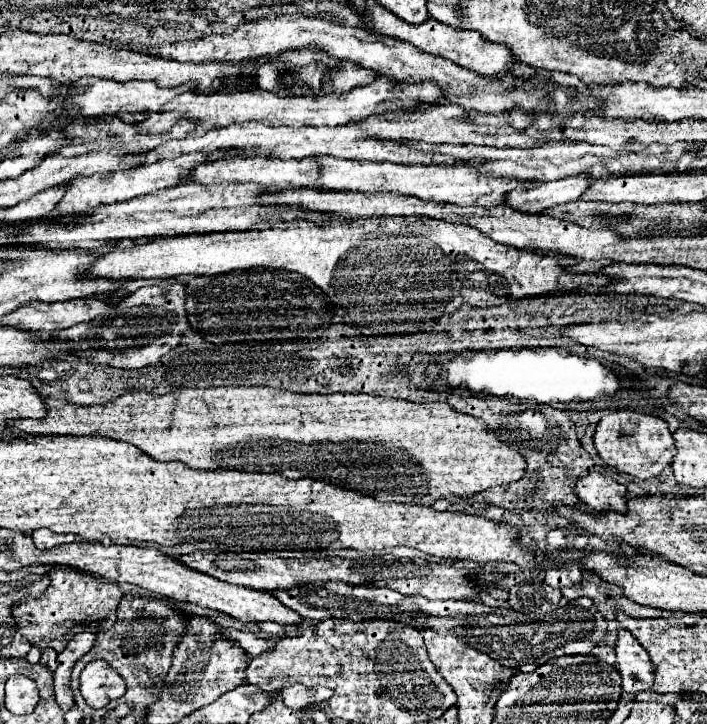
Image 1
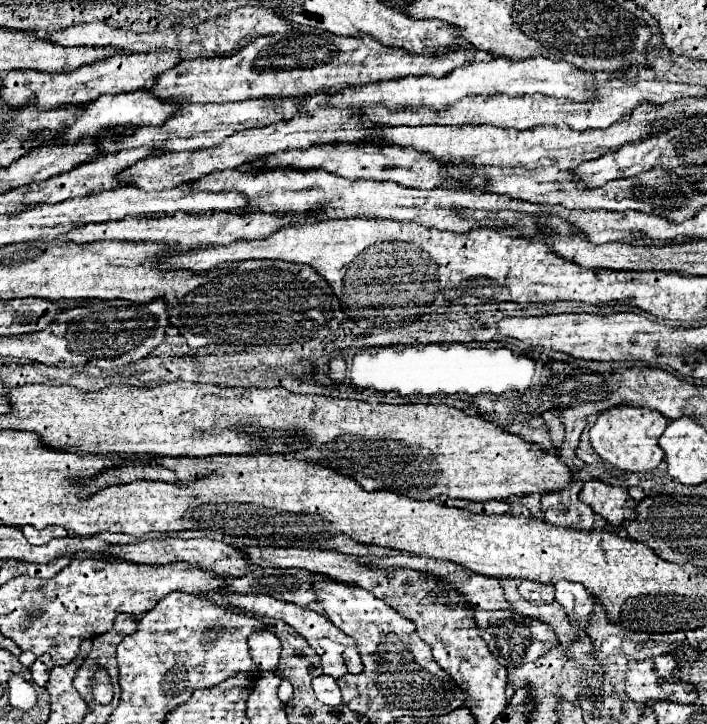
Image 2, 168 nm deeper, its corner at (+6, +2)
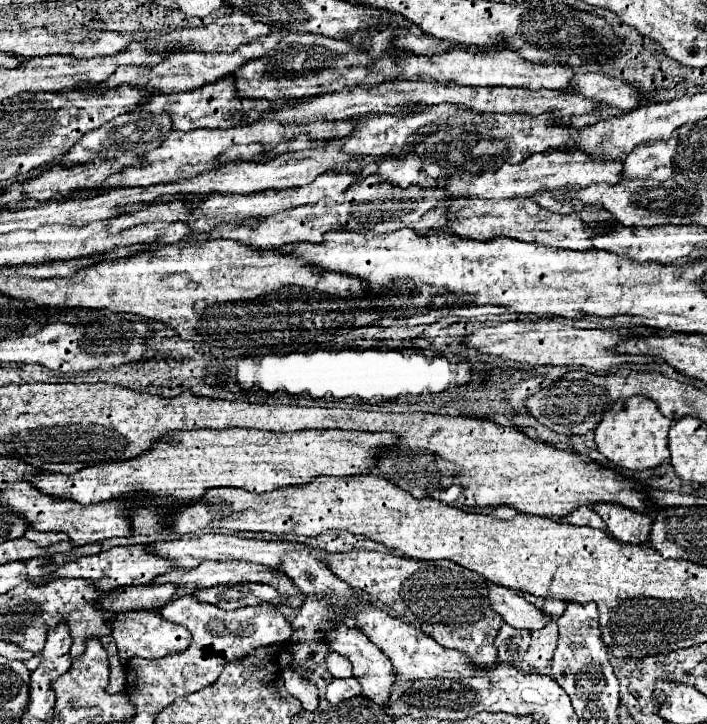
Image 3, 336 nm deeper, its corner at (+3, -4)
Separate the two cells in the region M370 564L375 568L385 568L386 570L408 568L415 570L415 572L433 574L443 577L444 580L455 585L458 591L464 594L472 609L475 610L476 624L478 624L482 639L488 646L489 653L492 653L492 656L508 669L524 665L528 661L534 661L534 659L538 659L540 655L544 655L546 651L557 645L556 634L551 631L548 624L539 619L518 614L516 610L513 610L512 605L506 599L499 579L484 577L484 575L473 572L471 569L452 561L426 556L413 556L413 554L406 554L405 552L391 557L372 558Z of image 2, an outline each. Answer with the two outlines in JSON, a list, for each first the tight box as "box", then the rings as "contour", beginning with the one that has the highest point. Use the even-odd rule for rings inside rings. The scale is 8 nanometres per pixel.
[{"box":[370,552,513,612],"contour":[[[401,552],[391,557],[382,556],[372,558],[370,564],[375,568],[385,568],[386,570],[408,568],[415,570],[415,572],[423,572],[443,577],[444,580],[455,585],[460,593],[464,594],[473,610],[484,610],[484,612],[513,610],[512,605],[506,599],[504,589],[499,579],[484,577],[484,575],[473,572],[471,569],[467,569],[463,567],[463,565],[458,565],[452,561],[428,558],[426,556],[413,556],[413,554]]]},{"box":[475,610,557,669],"contour":[[[475,610],[475,619],[481,637],[488,646],[489,653],[492,653],[492,656],[508,669],[524,665],[528,661],[534,661],[557,645],[556,634],[551,631],[548,624],[539,619],[518,614],[516,610],[491,612]]]}]

